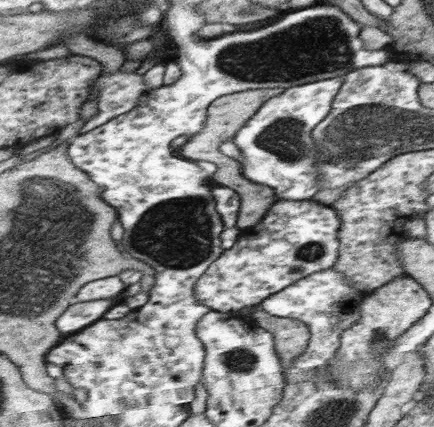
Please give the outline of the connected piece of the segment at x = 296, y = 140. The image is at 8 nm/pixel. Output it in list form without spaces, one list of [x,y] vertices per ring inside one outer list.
[[[345,76],[339,78],[329,78],[319,82],[311,82],[302,86],[293,86],[285,89],[279,96],[270,98],[257,111],[254,117],[237,133],[234,141],[241,149],[243,155],[242,173],[257,184],[274,188],[276,194],[283,200],[309,200],[321,190],[322,187],[317,185],[317,157],[319,146],[314,139],[313,132],[315,127],[323,122],[324,118],[334,108],[335,97],[343,87]]]

